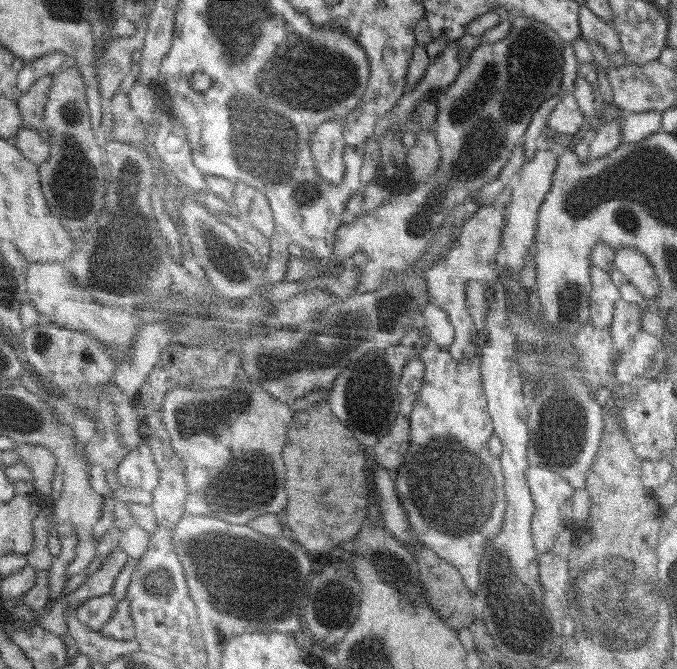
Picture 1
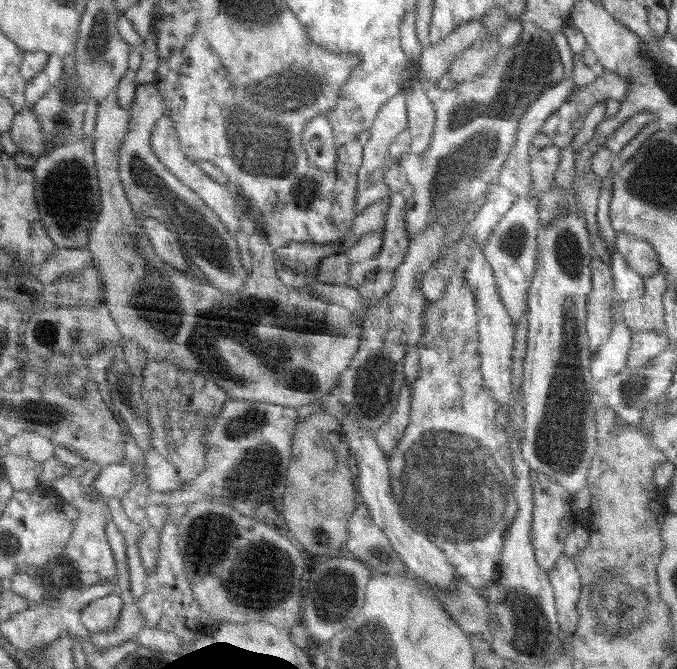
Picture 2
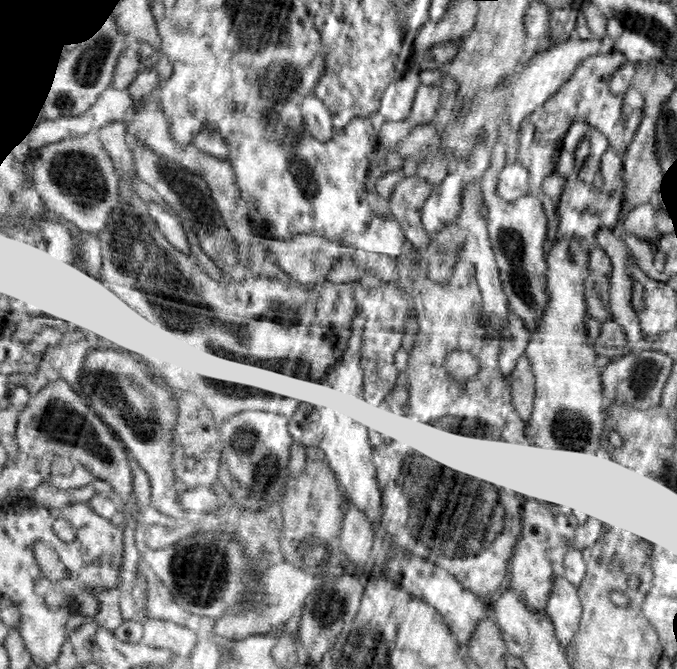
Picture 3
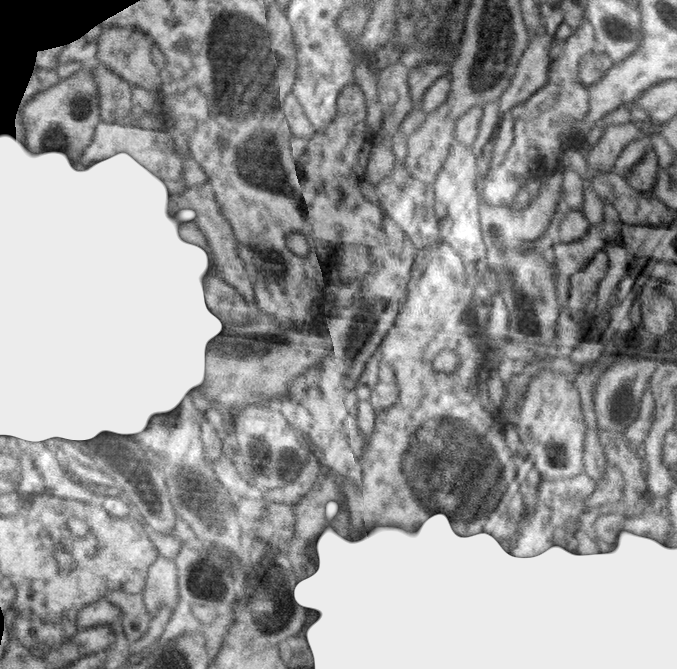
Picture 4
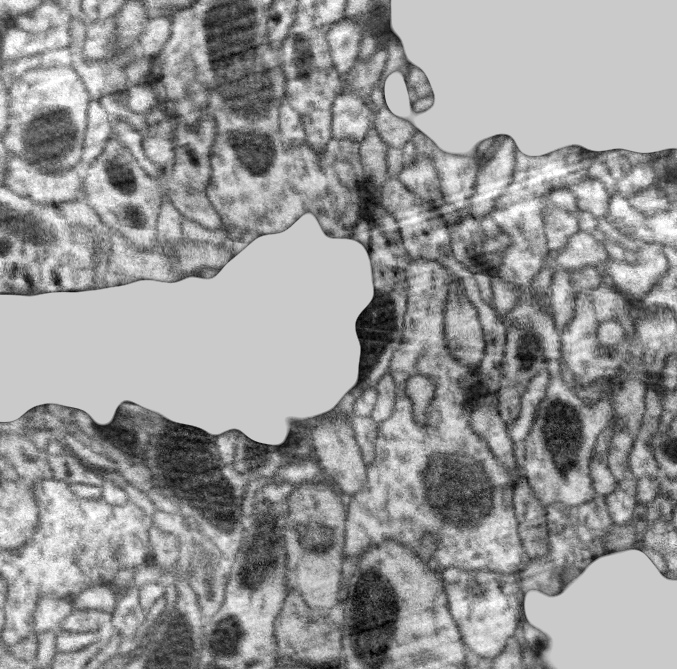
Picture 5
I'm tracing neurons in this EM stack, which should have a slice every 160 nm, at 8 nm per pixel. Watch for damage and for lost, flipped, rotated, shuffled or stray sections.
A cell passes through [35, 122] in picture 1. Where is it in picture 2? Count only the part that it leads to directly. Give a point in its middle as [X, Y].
[47, 80]

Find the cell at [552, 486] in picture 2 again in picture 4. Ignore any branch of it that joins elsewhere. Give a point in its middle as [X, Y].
[551, 531]

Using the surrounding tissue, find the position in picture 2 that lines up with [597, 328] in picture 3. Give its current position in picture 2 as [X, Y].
[588, 348]

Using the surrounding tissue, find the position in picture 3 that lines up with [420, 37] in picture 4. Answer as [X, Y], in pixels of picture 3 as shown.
[427, 45]

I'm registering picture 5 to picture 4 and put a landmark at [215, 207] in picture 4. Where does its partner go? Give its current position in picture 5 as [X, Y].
[212, 190]

